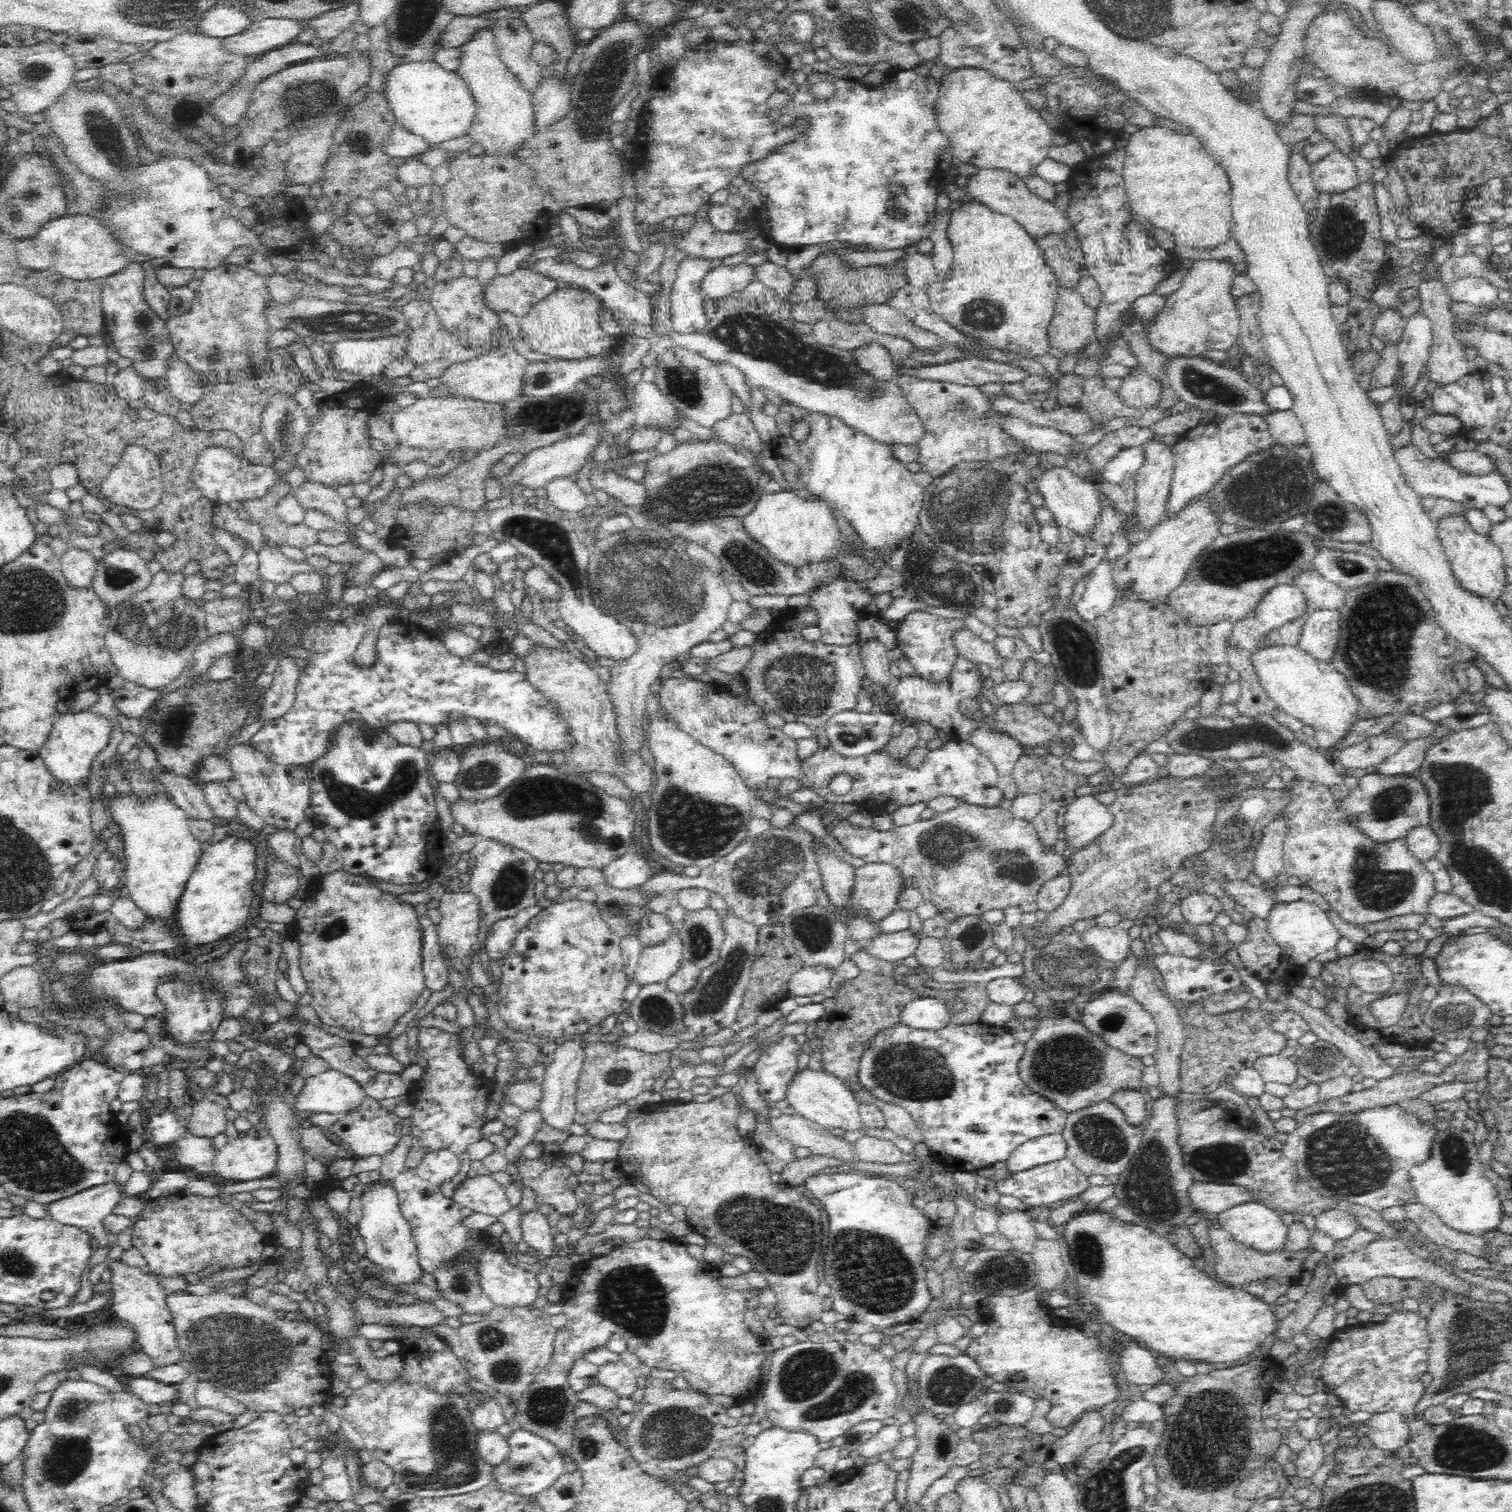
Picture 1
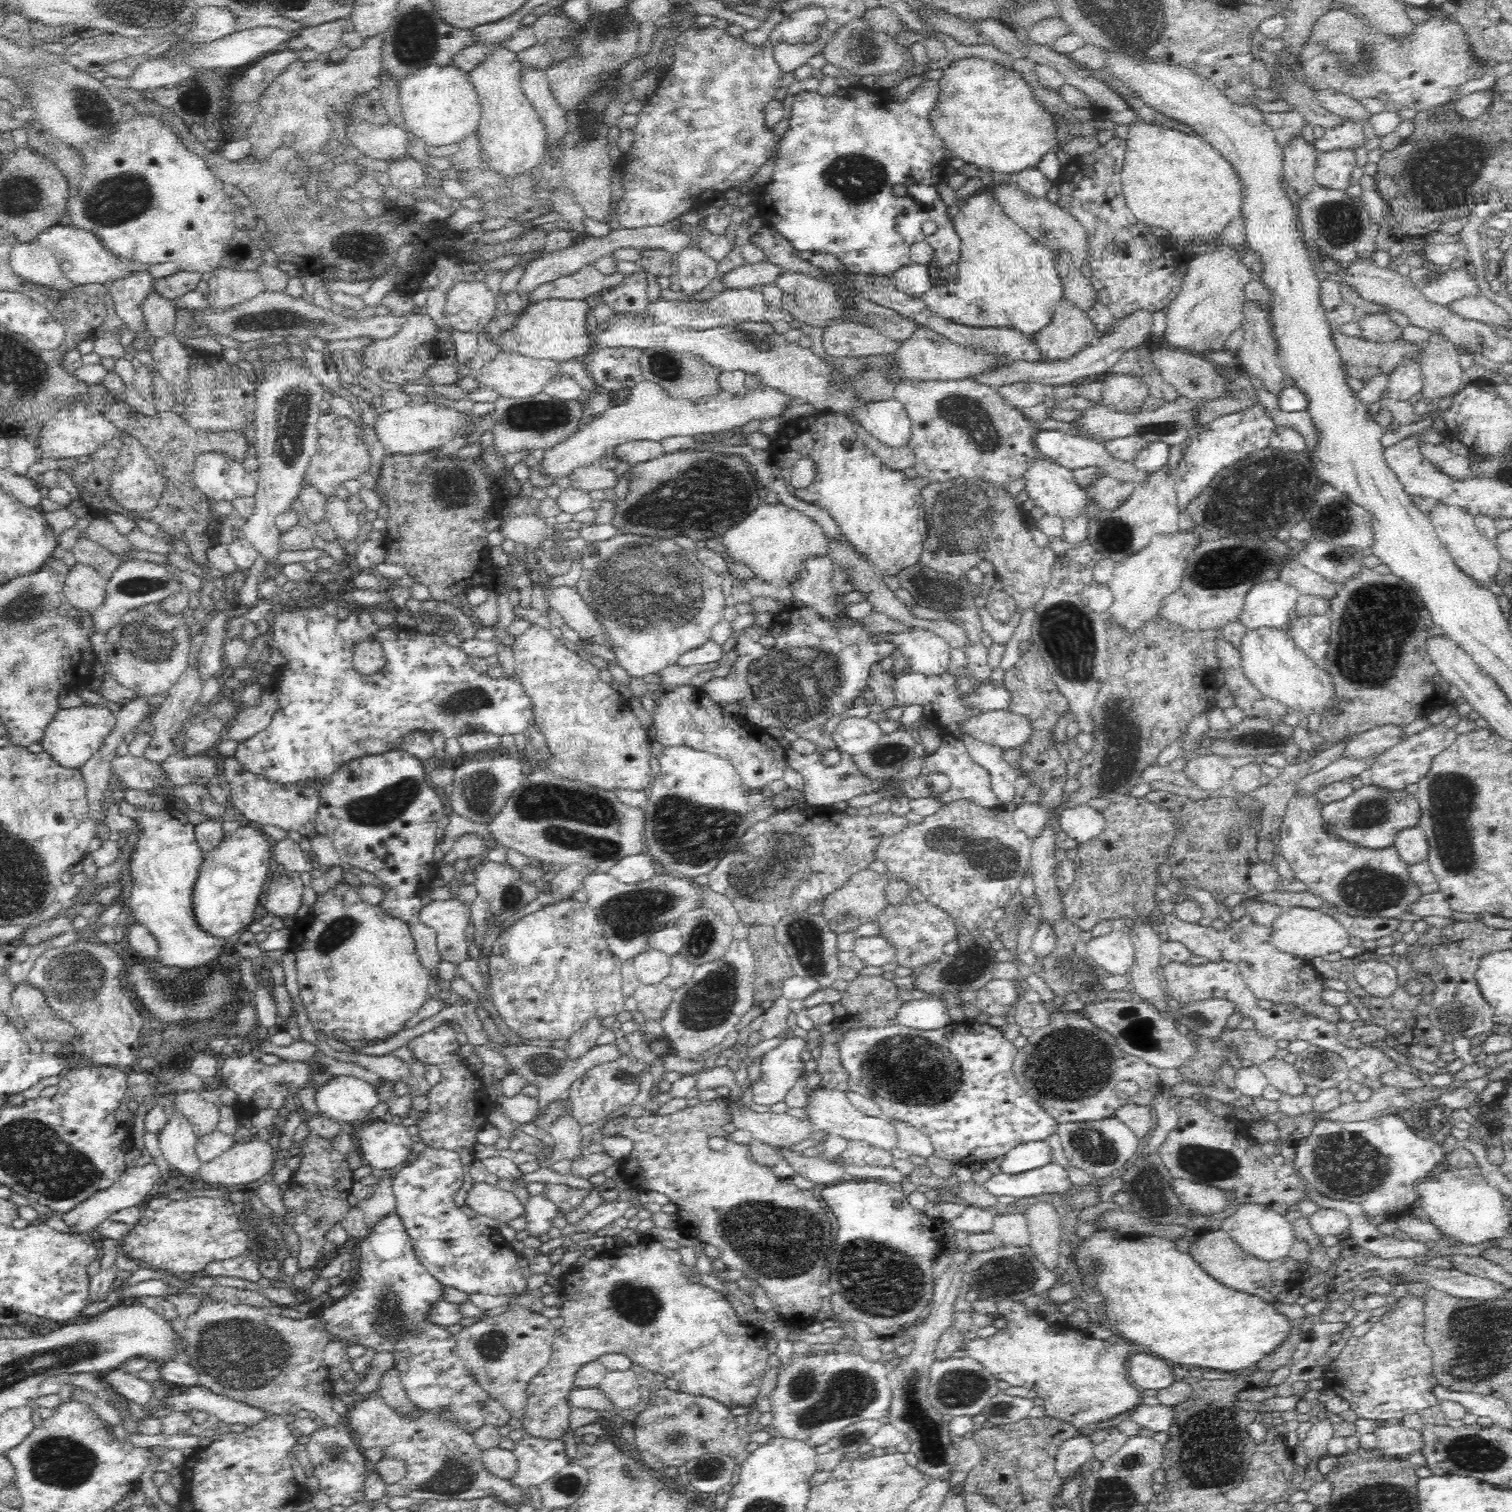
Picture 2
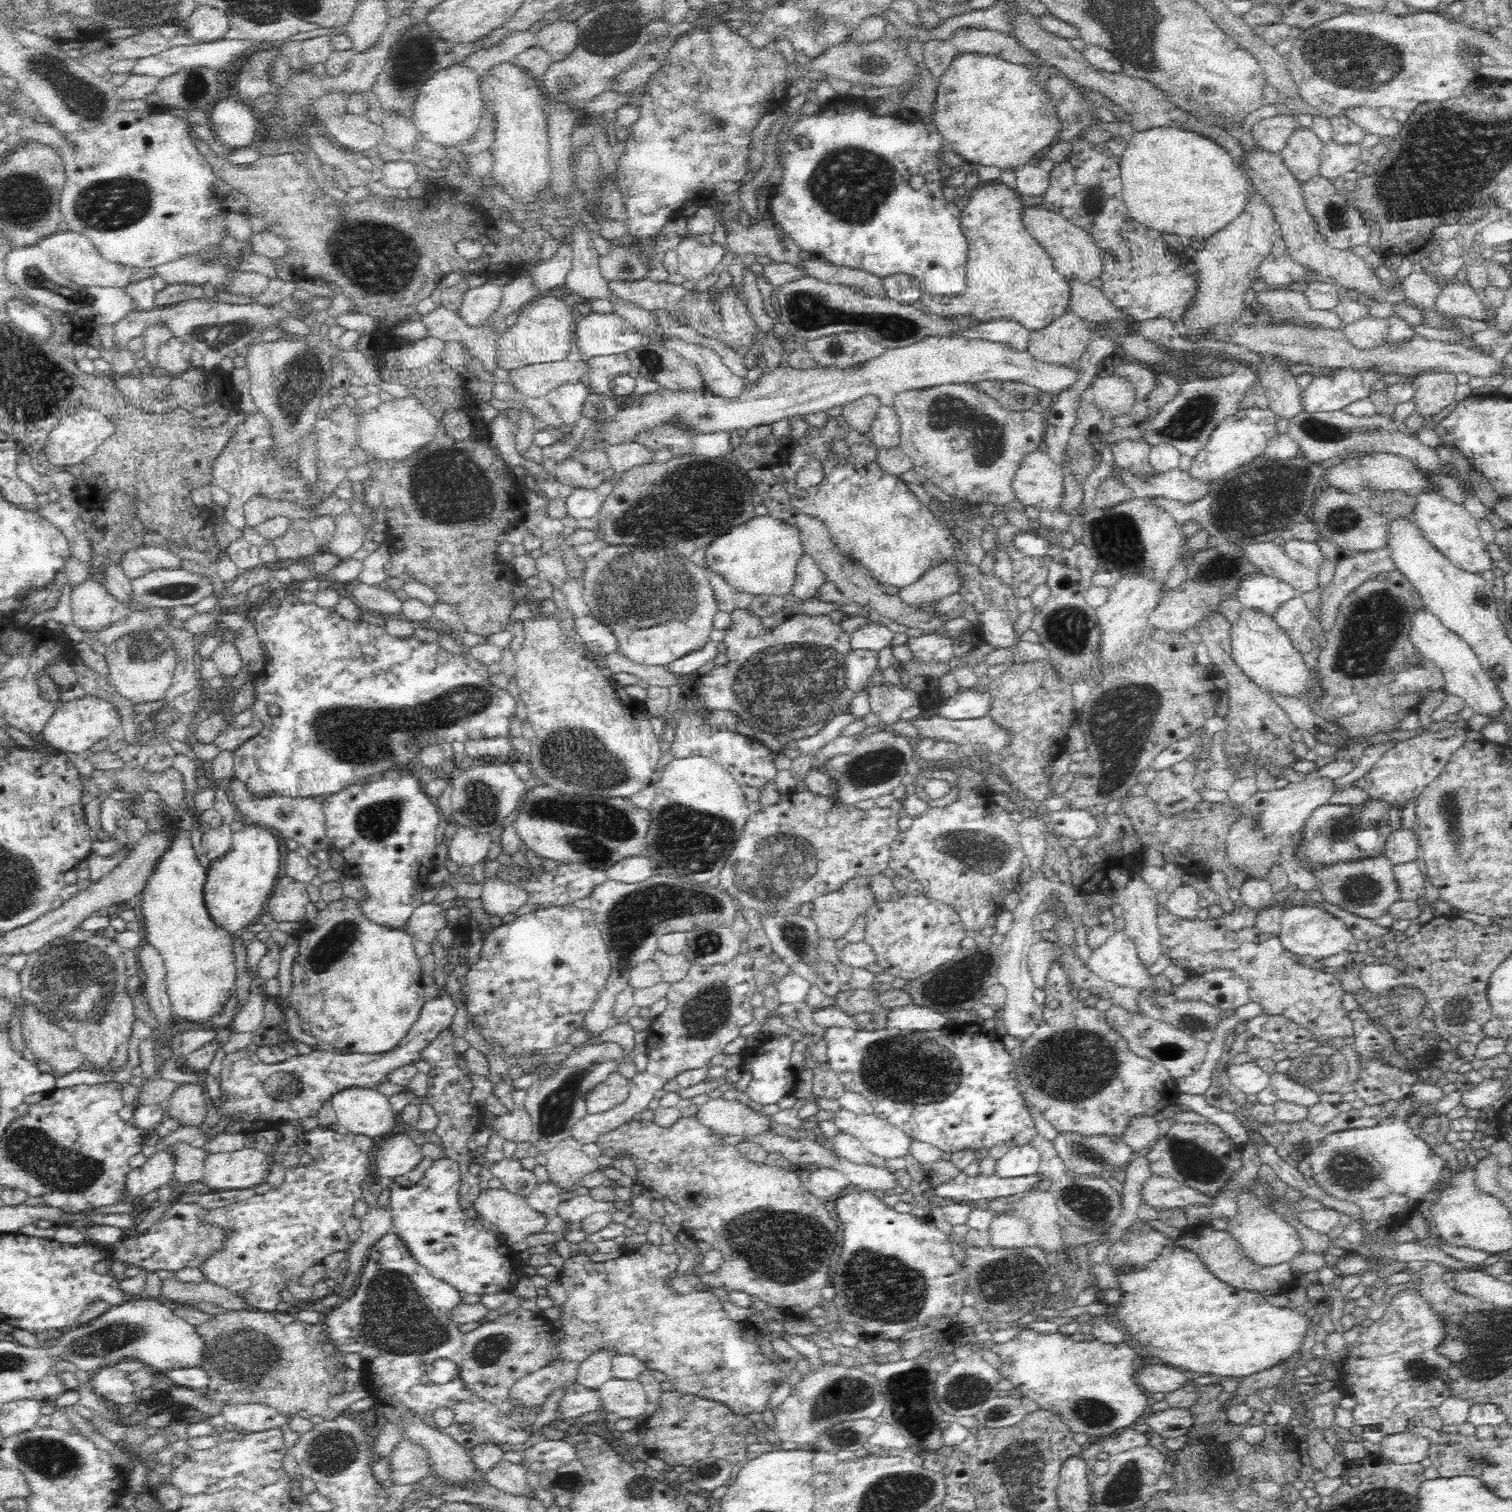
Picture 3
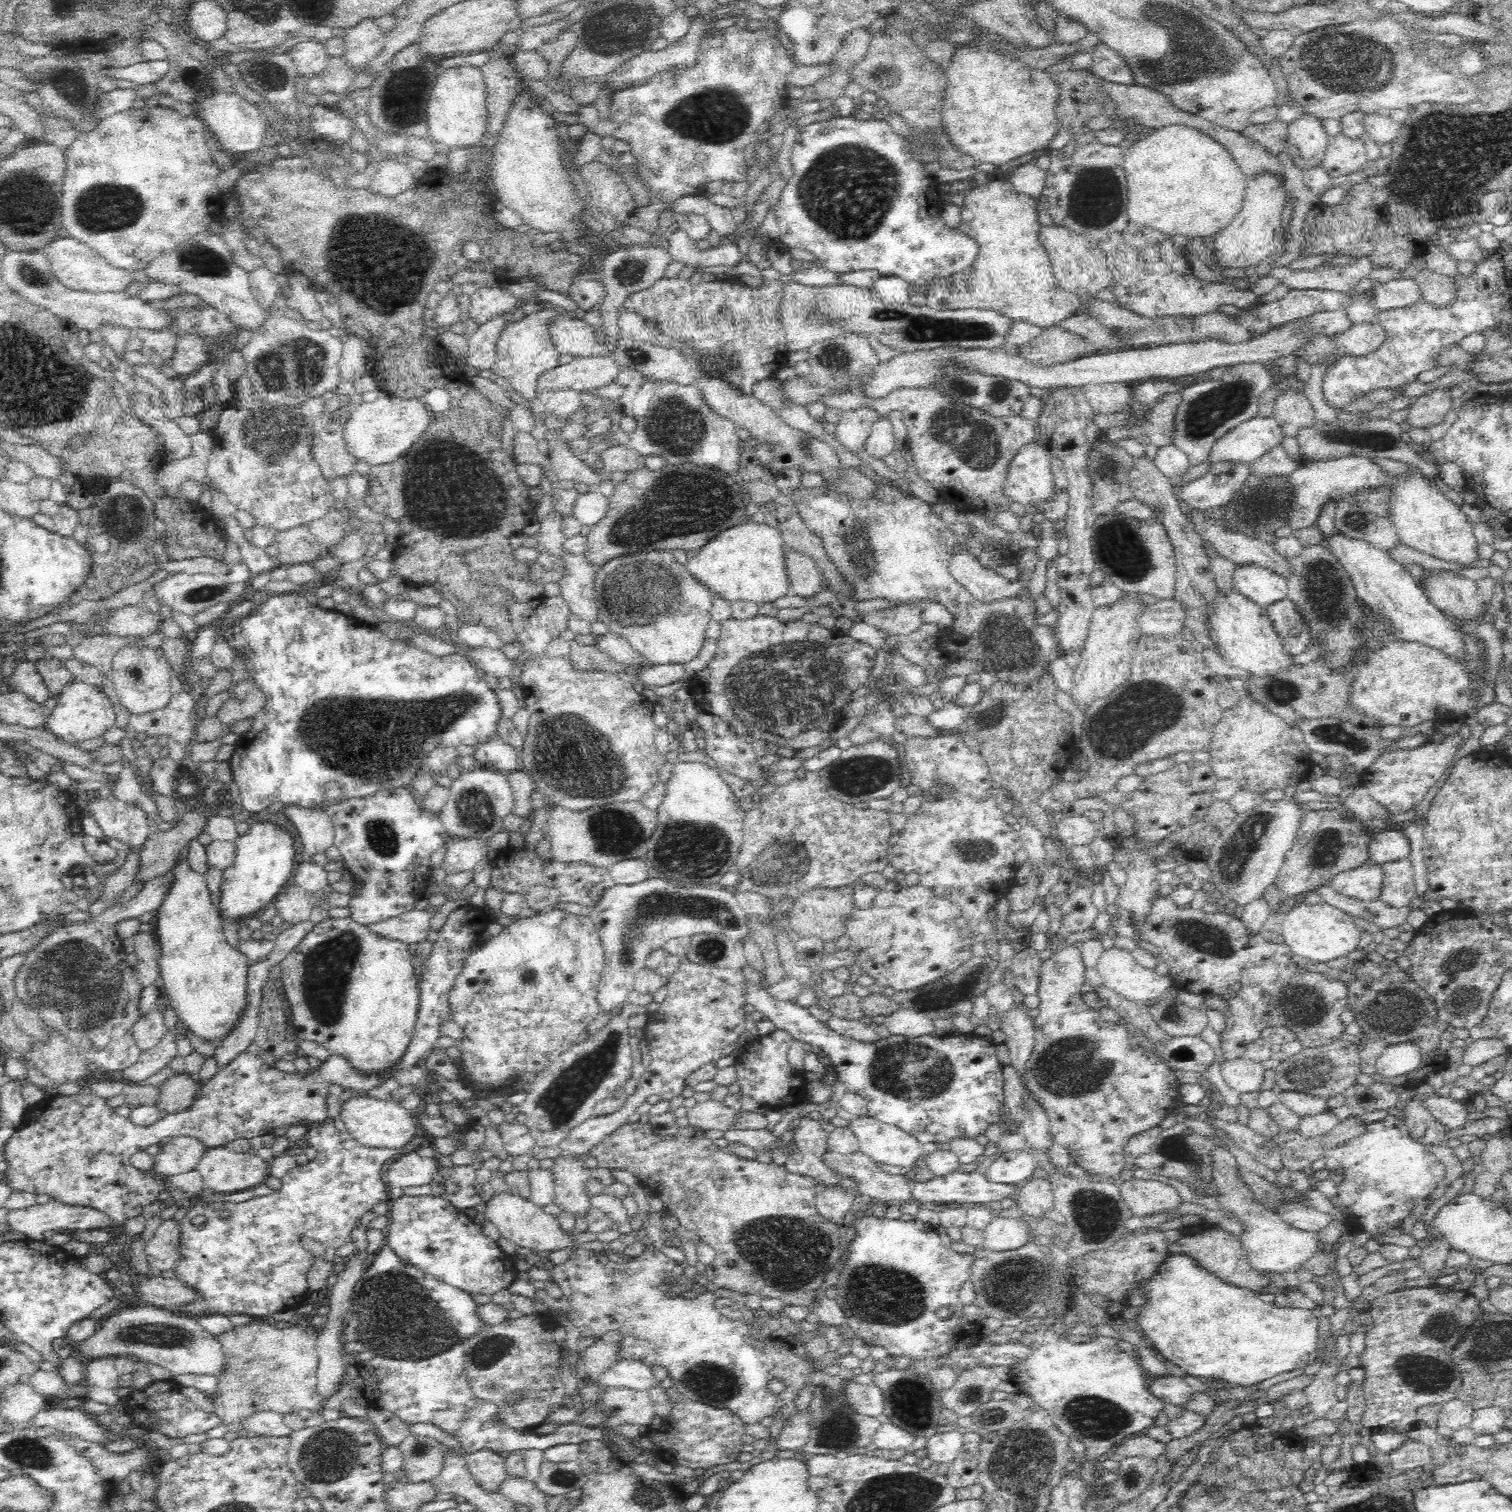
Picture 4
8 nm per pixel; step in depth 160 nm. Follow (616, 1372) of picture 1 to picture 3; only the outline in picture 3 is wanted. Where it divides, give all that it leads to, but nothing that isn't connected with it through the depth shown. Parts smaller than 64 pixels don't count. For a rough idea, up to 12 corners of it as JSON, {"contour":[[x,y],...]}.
{"contour":[[640,1380],[604,1382],[597,1390],[602,1409],[618,1418],[646,1414]]}

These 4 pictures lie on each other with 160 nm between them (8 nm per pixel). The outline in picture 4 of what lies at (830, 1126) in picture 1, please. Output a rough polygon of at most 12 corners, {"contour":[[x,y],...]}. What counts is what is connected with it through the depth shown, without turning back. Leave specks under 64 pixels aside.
{"contour":[[868,1116],[847,1127],[858,1150],[876,1163],[914,1168],[923,1143]]}

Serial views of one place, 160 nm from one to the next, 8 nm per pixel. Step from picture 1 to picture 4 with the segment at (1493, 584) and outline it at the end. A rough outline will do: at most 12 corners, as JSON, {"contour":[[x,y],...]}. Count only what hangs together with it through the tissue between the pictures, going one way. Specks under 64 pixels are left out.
{"contour":[[1414,465],[1393,476],[1399,543],[1446,562],[1480,559],[1473,524]]}

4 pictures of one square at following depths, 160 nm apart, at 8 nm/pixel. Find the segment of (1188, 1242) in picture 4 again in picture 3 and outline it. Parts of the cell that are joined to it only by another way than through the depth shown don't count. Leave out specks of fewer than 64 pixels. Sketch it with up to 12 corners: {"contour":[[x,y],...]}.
{"contour":[[1227,1230],[1172,1245],[1195,1252],[1237,1289],[1286,1294],[1298,1282],[1289,1263],[1260,1267]]}

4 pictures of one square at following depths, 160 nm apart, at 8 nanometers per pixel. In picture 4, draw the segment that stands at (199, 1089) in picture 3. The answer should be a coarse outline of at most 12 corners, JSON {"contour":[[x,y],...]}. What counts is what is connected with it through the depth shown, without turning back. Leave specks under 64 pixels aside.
{"contour":[[185,1072],[156,1086],[167,1115],[195,1102],[201,1082]]}

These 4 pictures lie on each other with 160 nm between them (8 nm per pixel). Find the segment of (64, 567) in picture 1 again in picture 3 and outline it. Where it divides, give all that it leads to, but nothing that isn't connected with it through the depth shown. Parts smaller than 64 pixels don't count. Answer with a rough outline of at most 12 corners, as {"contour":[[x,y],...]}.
{"contour":[[87,578],[71,590],[72,623],[100,633],[133,609]]}

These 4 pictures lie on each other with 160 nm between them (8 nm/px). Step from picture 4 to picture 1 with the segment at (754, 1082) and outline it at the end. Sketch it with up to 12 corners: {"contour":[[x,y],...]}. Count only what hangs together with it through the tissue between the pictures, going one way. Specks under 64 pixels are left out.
{"contour":[[784,1036],[753,1066],[766,1105],[786,1099],[803,1046]]}

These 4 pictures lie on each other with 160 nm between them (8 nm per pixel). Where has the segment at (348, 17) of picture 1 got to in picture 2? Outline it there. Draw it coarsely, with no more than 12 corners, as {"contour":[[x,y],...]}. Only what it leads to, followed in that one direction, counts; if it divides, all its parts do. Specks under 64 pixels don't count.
{"contour":[[348,19],[297,34],[310,50],[326,54],[337,48]]}

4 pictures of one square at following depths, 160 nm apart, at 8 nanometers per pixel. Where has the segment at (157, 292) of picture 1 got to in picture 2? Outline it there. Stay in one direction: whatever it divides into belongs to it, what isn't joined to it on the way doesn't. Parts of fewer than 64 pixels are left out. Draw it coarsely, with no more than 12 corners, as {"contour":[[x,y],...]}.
{"contour":[[154,288],[144,302],[144,326],[152,338],[172,333],[175,305]]}

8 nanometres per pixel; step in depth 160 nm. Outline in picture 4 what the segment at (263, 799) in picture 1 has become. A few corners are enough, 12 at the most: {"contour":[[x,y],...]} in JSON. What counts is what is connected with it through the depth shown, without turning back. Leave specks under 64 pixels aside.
{"contour":[[288,805],[292,822],[310,856],[334,846],[334,825],[321,807]]}

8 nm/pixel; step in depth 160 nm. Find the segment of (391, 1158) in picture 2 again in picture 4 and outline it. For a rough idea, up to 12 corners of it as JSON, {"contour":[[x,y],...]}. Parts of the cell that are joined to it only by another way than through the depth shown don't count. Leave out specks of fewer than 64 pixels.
{"contour":[[414,1150],[384,1174],[390,1188],[426,1186],[440,1166]]}

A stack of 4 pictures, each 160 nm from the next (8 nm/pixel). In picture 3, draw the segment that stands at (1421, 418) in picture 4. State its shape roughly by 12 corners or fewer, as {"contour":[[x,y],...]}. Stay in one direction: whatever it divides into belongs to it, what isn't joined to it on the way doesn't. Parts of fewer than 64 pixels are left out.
{"contour":[[1456,374],[1412,379],[1414,413],[1440,414],[1456,400]]}

